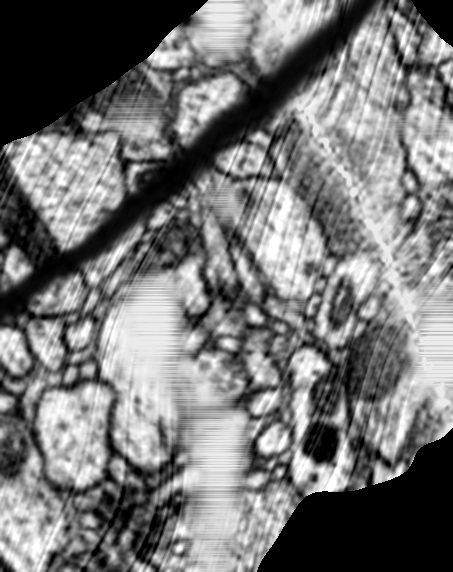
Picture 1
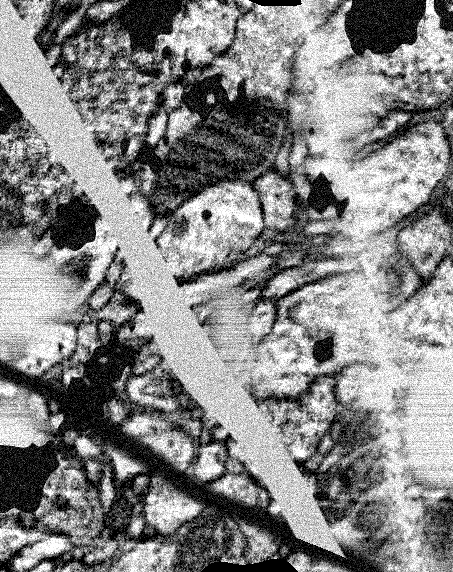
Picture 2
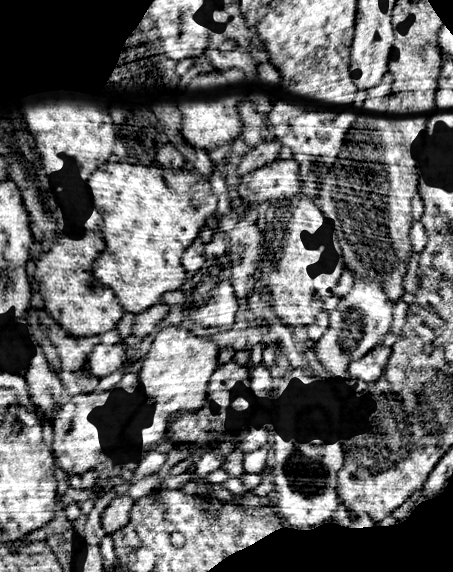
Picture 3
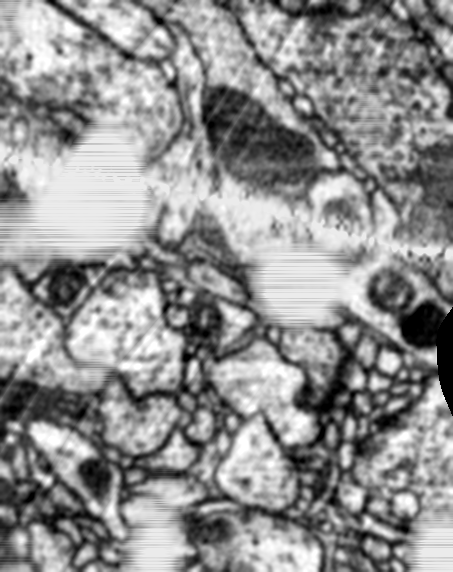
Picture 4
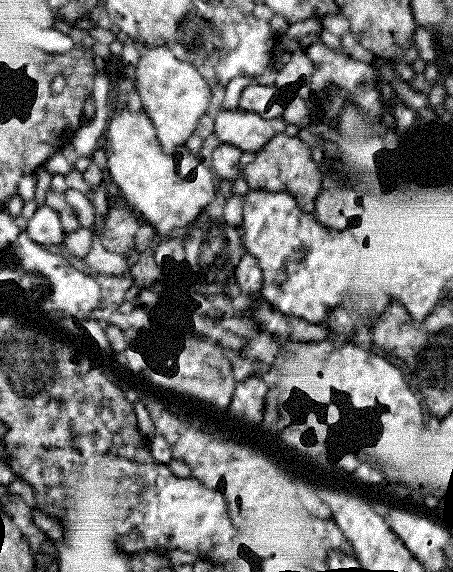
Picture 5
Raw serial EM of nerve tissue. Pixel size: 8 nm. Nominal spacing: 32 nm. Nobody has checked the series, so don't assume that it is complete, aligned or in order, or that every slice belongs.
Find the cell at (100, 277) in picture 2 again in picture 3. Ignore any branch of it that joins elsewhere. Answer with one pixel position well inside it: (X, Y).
(364, 315)

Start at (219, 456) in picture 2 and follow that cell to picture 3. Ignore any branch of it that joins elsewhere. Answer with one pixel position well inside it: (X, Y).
(105, 359)

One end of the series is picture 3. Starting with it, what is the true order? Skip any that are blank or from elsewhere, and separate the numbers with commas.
3, 4, 1, 5, 2

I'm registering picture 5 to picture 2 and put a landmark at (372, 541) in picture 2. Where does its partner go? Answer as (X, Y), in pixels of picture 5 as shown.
(375, 57)

